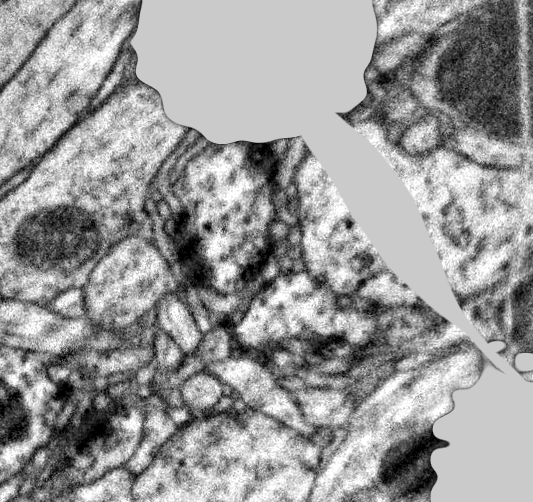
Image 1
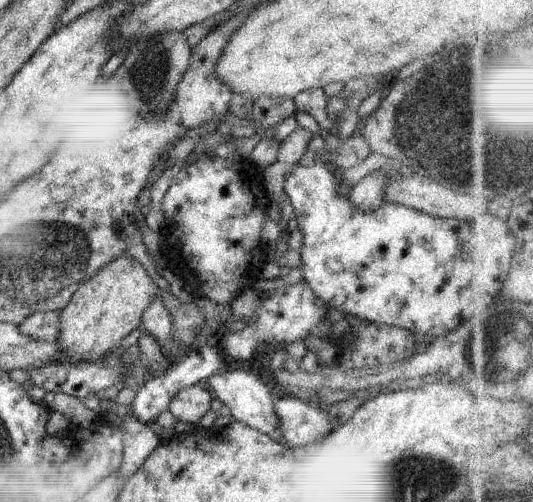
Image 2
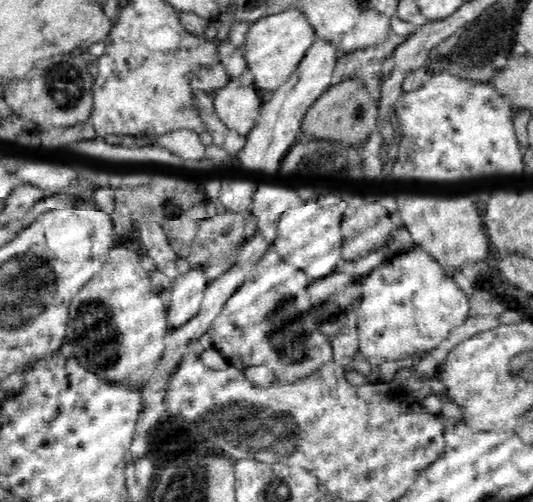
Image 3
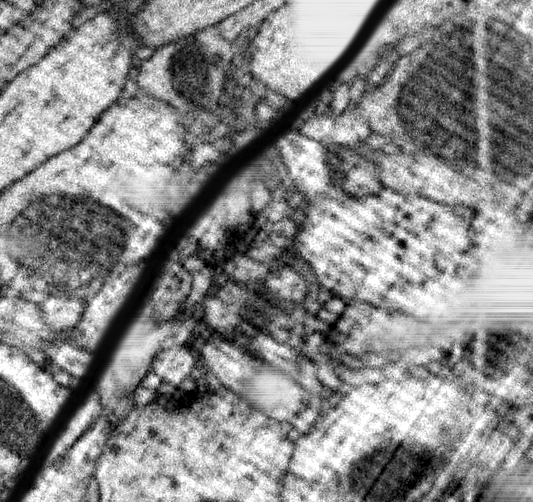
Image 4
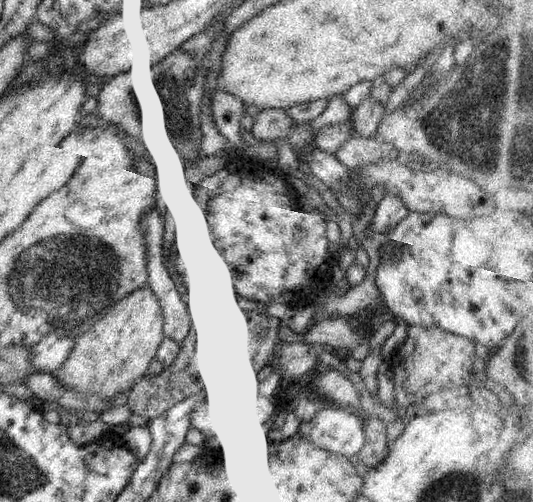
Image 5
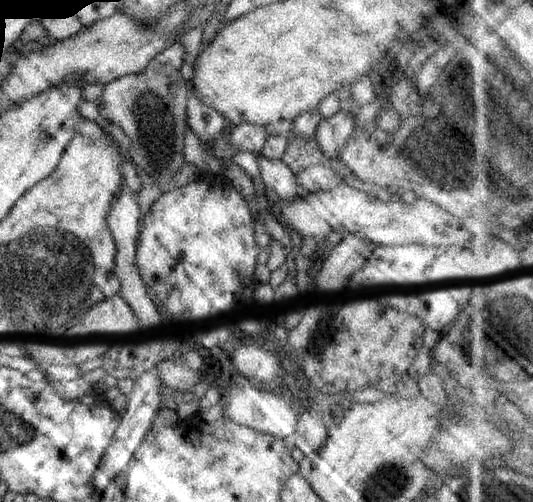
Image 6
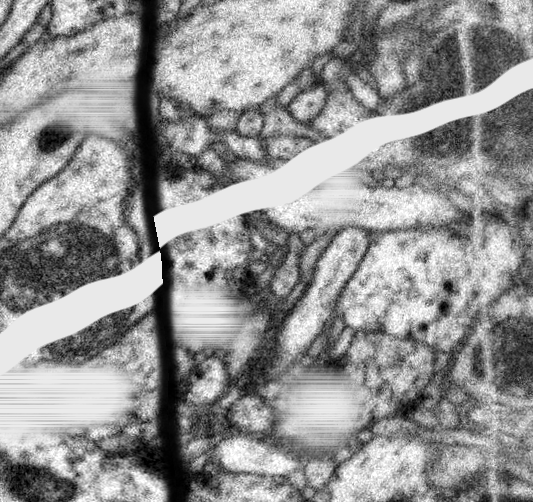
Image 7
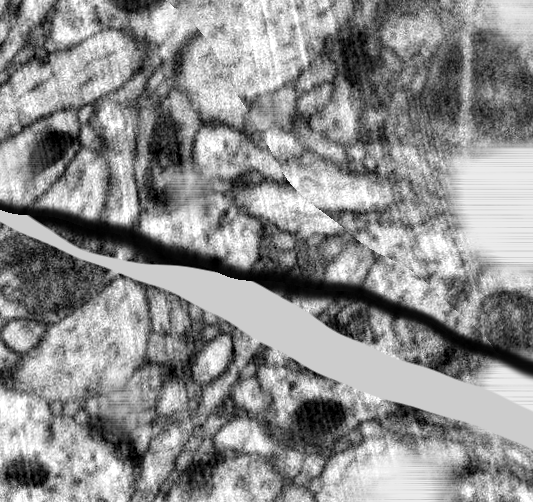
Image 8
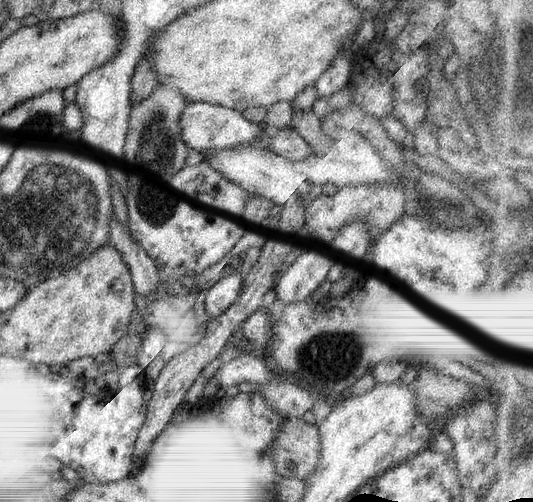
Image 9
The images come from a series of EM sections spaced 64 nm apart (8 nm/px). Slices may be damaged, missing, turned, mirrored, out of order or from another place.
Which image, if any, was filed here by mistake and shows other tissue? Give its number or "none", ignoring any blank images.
3

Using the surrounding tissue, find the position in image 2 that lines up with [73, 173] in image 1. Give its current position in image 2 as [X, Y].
[58, 190]

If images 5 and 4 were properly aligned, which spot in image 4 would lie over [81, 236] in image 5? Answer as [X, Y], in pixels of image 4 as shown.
[87, 197]

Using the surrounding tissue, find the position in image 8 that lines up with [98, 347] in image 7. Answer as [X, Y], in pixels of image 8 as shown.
[76, 302]

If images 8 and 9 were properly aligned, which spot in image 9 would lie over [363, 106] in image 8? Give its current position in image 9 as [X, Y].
[406, 86]

